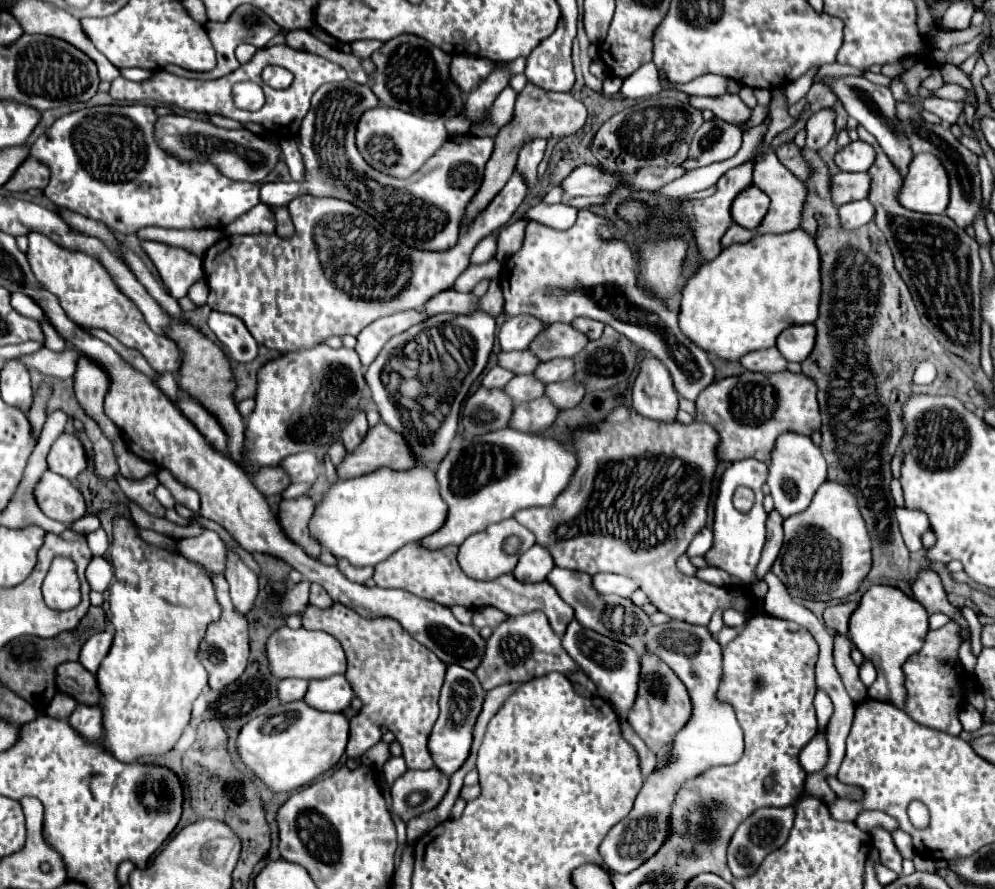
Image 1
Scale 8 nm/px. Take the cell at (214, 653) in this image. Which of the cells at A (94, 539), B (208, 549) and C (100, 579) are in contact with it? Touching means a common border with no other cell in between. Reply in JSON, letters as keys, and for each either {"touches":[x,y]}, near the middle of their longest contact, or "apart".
{"A":"apart","B":{"touches":[214,572]},"C":"apart"}

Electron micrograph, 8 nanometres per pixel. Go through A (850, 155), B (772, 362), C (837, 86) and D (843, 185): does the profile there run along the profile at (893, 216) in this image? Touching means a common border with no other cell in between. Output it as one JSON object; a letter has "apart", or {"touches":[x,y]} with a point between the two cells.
{"A":{"touches":[873,150]},"B":"apart","C":{"touches":[882,149]},"D":{"touches":[869,184]}}

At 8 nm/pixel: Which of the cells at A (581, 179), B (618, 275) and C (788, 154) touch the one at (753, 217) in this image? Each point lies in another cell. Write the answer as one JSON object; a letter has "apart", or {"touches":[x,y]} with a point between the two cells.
{"A":"apart","B":"apart","C":"apart"}

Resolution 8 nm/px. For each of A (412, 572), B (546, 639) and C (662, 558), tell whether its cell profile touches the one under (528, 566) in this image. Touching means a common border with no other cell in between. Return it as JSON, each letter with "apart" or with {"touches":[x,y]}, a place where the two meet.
{"A":{"touches":[525,581]},"B":"apart","C":{"touches":[548,551]}}

